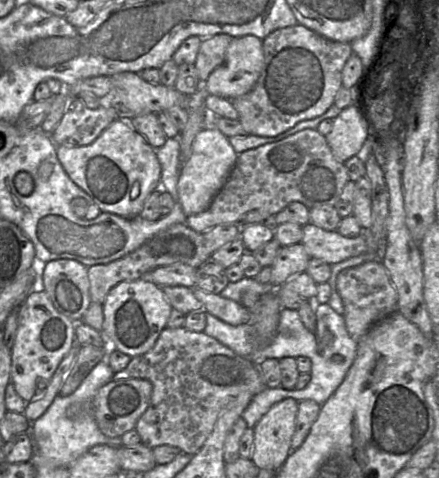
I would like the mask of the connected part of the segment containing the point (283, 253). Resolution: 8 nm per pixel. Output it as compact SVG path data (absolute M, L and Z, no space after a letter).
M302 243L281 247L271 266L270 283L280 287L290 278L305 272L310 258Z

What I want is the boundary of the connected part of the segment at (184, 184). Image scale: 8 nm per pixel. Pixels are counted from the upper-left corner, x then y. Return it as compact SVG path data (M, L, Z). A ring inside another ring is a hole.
M208 124L196 135L190 156L181 168L177 184L179 202L187 217L201 213L209 207L215 195L225 184L237 156L228 137L212 124Z

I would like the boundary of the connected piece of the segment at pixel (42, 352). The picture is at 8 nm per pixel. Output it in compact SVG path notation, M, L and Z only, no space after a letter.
M44 290L32 291L18 307L17 334L11 349L11 383L26 403L46 389L58 365L74 346L78 322L60 313Z

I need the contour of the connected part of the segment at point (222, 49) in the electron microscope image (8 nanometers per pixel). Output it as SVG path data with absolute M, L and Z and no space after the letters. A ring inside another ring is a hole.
M217 34L202 39L194 63L202 83L207 80L214 69L223 63L226 50L231 41L232 37L227 34Z

